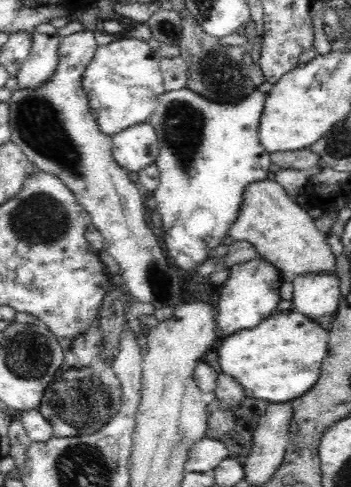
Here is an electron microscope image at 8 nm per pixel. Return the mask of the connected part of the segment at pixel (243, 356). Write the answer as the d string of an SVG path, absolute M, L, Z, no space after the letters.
M293 309L275 311L251 329L221 337L215 350L222 372L235 377L243 385L247 397L255 397L256 400L270 403L290 402L307 393L319 379L322 361L328 354L329 332L330 330L324 329L319 322Z

